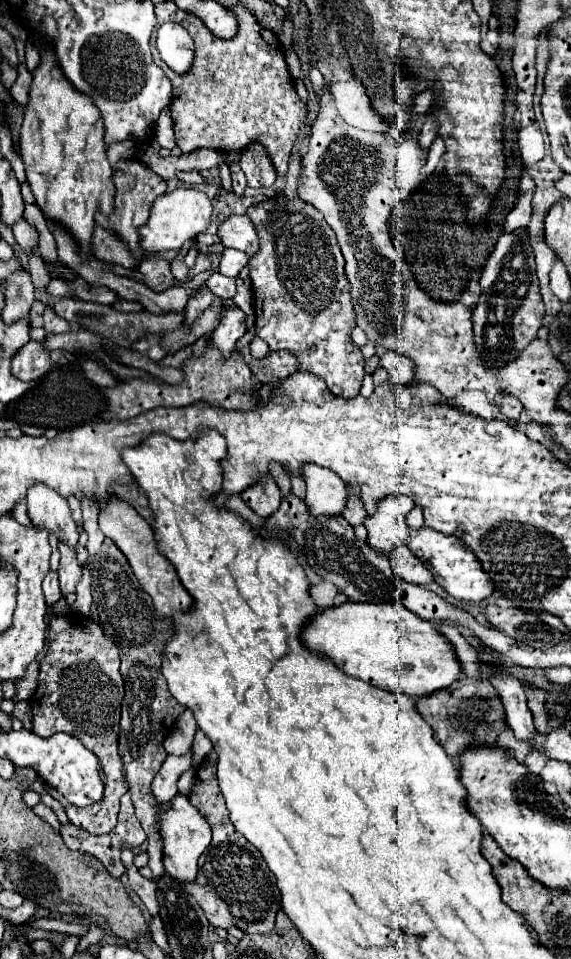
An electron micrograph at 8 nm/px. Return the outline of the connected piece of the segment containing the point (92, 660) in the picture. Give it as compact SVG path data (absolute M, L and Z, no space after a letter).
M75 612L67 616L49 616L49 650L39 668L37 690L29 700L33 712L33 732L41 738L49 738L57 732L81 738L83 746L93 750L101 760L105 772L105 796L87 808L77 808L69 804L55 788L45 786L45 790L63 804L71 824L97 836L115 828L119 798L127 792L127 778L123 778L123 762L117 750L123 700L123 678L119 664L119 648L103 634L93 618Z

